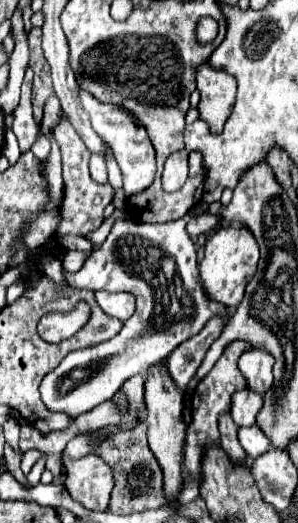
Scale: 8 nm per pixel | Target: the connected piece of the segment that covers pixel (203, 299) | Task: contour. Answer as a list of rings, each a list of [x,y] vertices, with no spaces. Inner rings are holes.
[[[191,214],[165,224],[119,218],[103,246],[91,252],[79,272],[71,274],[63,270],[67,284],[77,288],[131,292],[137,300],[137,310],[115,338],[69,352],[63,362],[43,378],[39,392],[45,408],[71,418],[93,410],[97,404],[109,400],[127,378],[145,374],[149,366],[161,362],[181,342],[203,330],[207,320],[213,316],[227,316],[227,310],[211,302],[197,282],[197,252],[185,232],[189,218]],[[77,370],[89,370],[89,378],[79,382]]]

